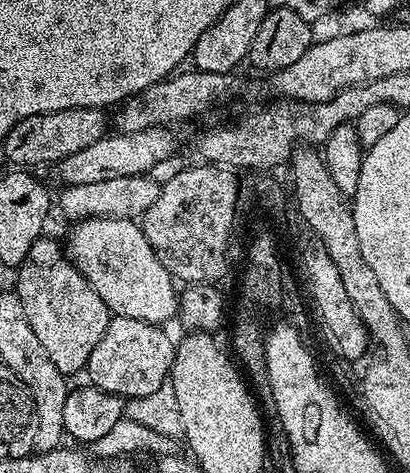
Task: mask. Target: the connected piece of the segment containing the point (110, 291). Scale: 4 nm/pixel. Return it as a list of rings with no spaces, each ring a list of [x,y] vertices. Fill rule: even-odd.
[[[80,218],[67,234],[65,253],[85,280],[105,300],[112,315],[167,324],[176,317],[179,294],[176,279],[157,260],[138,221],[130,218]]]

